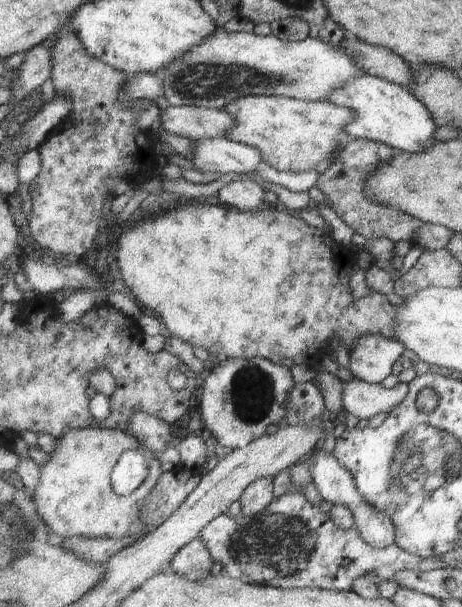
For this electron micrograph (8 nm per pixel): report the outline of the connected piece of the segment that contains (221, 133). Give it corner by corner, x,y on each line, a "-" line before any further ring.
169,106
161,111
166,132
189,141
224,138
234,120
223,109

